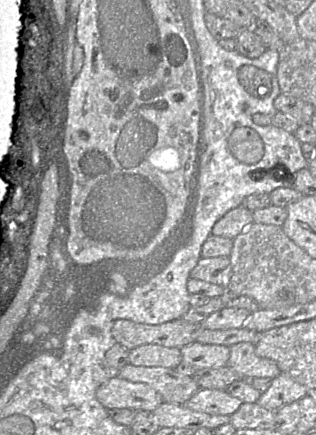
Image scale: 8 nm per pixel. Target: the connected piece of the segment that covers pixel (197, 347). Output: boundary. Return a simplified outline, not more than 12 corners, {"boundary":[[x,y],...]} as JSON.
{"boundary":[[194,341],[180,348],[196,370],[227,366],[230,347]]}

